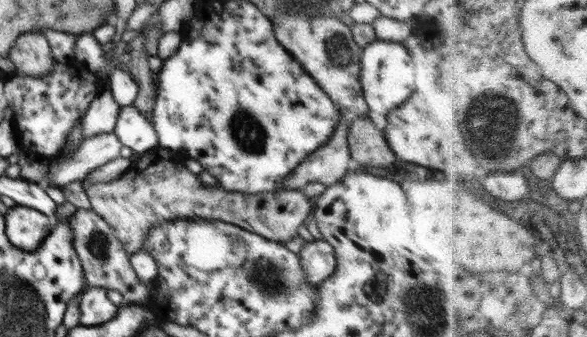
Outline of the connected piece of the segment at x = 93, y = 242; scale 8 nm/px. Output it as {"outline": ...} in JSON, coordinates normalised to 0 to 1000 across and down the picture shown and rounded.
{"outline":[[[157,617],[131,620],[119,644],[124,680],[123,727],[141,795],[143,834],[153,852],[199,861],[218,902],[244,902],[256,878],[249,843],[240,843],[230,819],[223,783],[223,757],[211,739],[196,685]]]}

